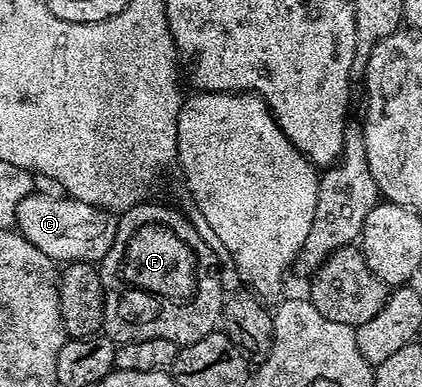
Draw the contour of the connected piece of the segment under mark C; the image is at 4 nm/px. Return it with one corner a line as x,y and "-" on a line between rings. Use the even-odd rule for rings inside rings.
31,194
19,202
16,228
22,233
25,240
32,242
32,246
36,246
36,250
48,254
50,260
97,265
106,257
112,242
116,238
118,222
105,208
97,208
88,202
80,202
73,198
57,200
56,198

